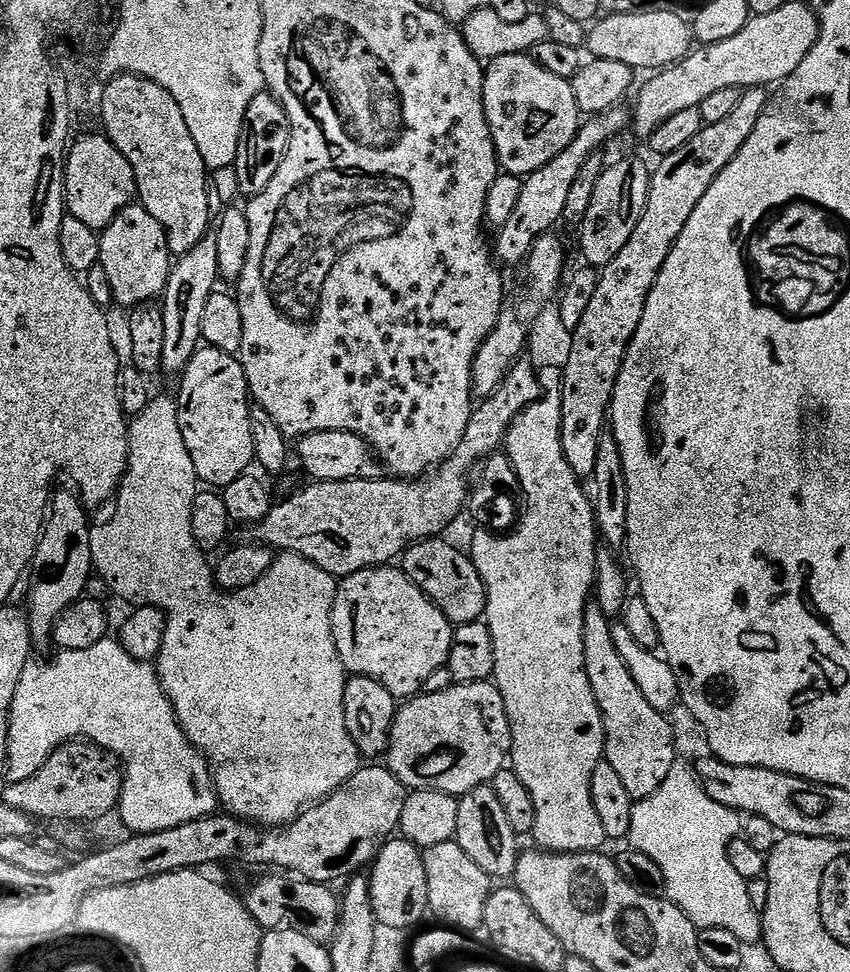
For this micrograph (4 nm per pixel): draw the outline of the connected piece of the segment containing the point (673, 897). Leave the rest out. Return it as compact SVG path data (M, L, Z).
M677 762L650 798L633 803L627 843L658 862L667 899L691 916L697 929L730 930L734 938L752 946L761 943L762 916L750 904L748 881L730 866L728 857L728 843L741 832L741 813L714 802L700 785L695 767Z

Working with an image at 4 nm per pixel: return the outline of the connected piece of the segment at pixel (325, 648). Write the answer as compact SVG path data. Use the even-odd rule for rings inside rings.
M157 395L131 421L128 429L128 471L124 473L124 481L114 497L116 509L105 524L91 529L90 550L95 571L100 572L108 588L116 596L129 600L132 606L149 604L163 610L168 617L166 630L162 638L162 650L156 655L154 667L160 677L160 686L168 700L172 703L174 714L182 726L185 738L200 751L212 769L212 781L216 784L218 804L227 815L235 816L245 822L268 824L264 826L287 826L305 811L313 802L328 799L332 793L362 767L362 757L358 746L350 738L350 730L346 730L346 714L344 713L344 685L346 673L342 666L342 658L336 649L332 633L332 607L338 587L337 577L322 570L312 560L302 558L293 552L277 555L273 564L264 576L252 586L238 589L236 592L221 591L217 587L213 569L208 568L209 557L194 542L194 534L190 530L190 510L198 491L198 481L194 462L190 462L190 450L186 450L186 442L182 438L182 429L178 427L176 400L173 397Z

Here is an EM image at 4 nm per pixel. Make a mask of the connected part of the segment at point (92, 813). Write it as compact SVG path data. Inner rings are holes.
M73 742L63 744L50 754L50 758L30 778L17 784L9 783L2 796L3 803L14 810L22 810L37 822L56 820L55 822L85 822L100 820L117 811L120 803L120 791L124 785L124 774L121 765L102 748L91 742Z

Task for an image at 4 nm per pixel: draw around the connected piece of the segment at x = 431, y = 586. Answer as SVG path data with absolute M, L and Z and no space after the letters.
M444 538L419 540L412 545L402 557L402 571L408 575L410 582L418 586L446 614L446 618L454 626L469 624L480 620L486 610L486 586L474 566L471 555L467 551L459 552Z

